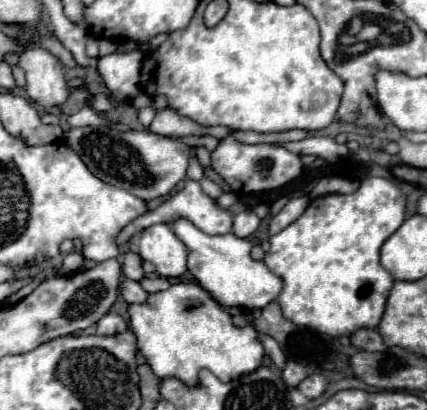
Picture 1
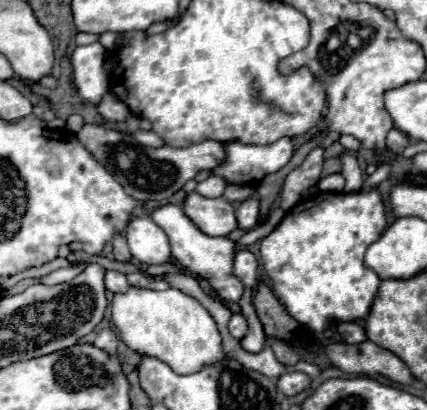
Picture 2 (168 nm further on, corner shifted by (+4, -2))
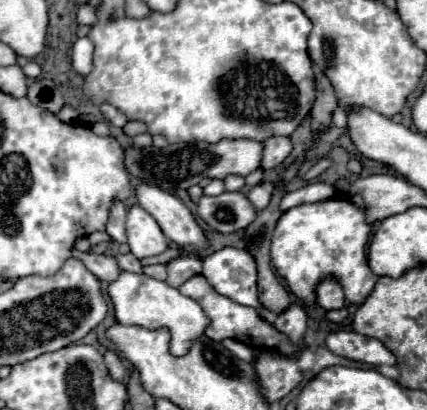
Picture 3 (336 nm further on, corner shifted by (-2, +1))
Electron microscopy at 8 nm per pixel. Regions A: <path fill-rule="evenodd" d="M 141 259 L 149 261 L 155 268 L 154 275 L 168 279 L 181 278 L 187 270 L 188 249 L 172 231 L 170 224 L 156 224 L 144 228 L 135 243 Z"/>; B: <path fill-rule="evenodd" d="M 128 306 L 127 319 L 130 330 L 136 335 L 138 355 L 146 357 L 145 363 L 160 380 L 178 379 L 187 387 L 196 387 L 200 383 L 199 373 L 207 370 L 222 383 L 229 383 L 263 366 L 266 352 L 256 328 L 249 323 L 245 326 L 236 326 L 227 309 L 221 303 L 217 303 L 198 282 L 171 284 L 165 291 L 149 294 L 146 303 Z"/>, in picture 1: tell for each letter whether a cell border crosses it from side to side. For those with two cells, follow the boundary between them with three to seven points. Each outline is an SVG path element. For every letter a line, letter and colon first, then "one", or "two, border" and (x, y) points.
A: one
B: one

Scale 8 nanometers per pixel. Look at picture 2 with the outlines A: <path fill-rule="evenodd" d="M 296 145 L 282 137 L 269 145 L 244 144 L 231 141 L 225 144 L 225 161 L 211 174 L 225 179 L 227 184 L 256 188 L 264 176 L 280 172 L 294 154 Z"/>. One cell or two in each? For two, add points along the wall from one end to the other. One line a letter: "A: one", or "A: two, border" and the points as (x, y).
A: one

